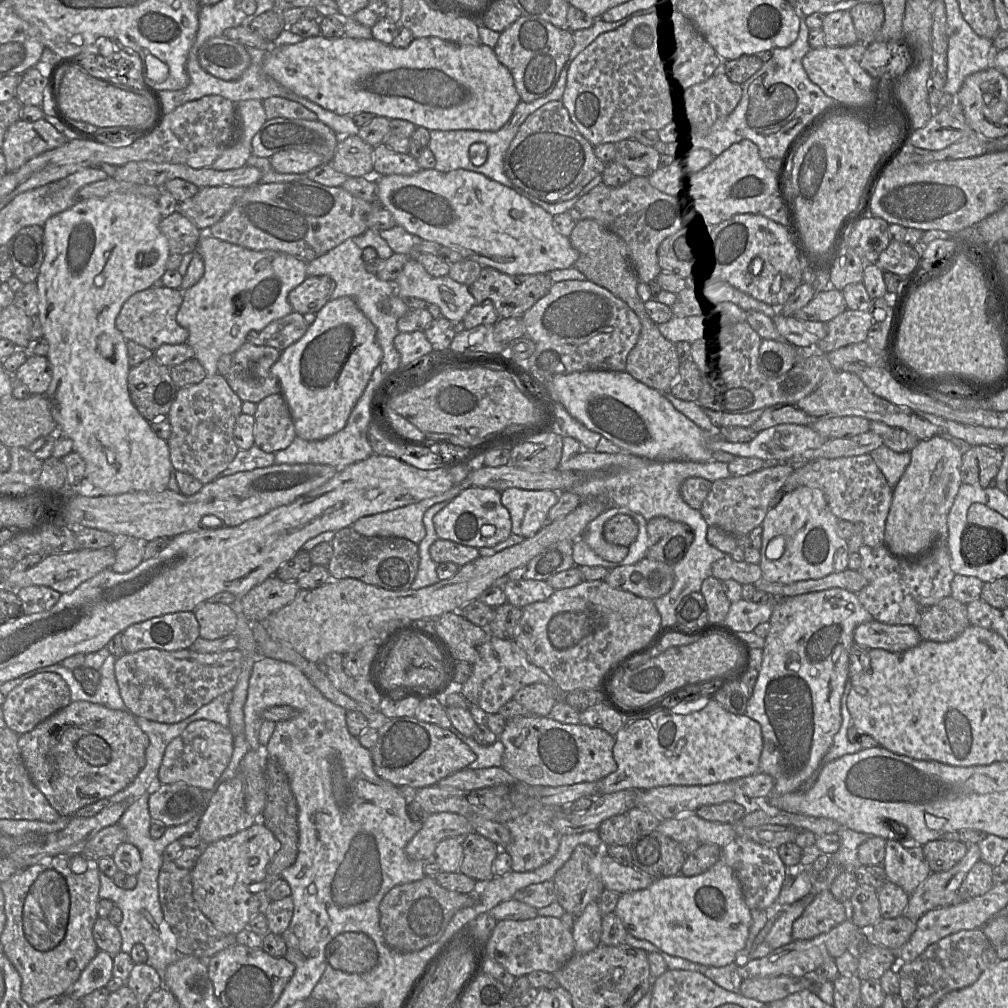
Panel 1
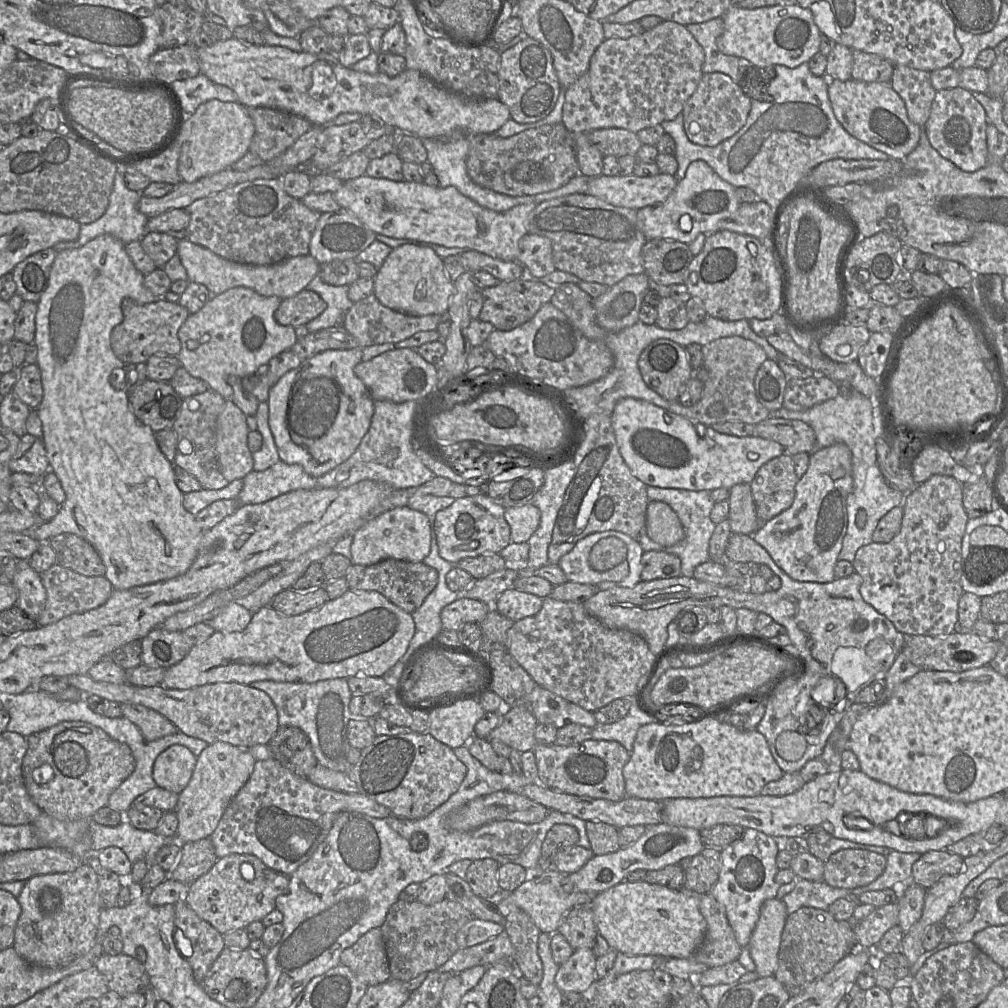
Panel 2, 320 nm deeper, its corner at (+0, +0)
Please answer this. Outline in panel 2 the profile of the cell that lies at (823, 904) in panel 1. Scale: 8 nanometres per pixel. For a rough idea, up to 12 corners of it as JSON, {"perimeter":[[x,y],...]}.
{"perimeter":[[802,907],[786,919],[773,976],[790,997],[856,948],[849,921]]}

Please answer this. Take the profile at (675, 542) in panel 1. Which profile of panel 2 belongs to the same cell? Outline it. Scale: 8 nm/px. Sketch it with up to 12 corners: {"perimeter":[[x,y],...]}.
{"perimeter":[[645,551],[641,580],[681,576],[681,560],[664,551]]}

